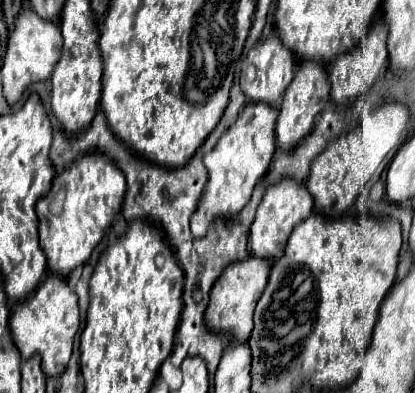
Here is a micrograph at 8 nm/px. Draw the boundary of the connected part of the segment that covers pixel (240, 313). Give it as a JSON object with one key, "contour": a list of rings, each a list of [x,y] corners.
{"contour":[[[250,255],[248,259],[230,263],[220,279],[212,285],[210,291],[210,303],[206,309],[206,321],[210,329],[232,333],[238,341],[246,341],[252,333],[252,315],[256,309],[256,303],[268,283],[268,273],[270,273],[270,261],[268,259],[256,259]]]}

